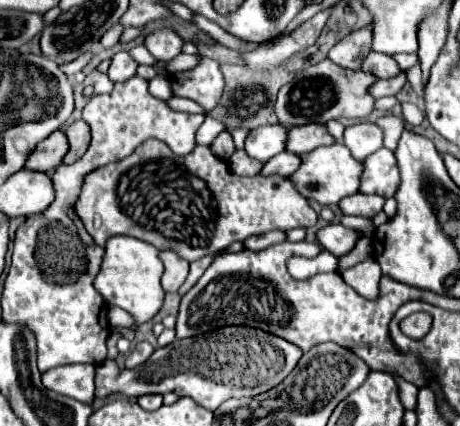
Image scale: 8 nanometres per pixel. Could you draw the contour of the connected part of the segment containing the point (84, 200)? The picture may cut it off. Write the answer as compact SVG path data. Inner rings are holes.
M147 139L129 157L89 173L75 209L99 247L105 247L109 237L131 235L161 251L171 249L187 261L271 229L289 231L317 223L317 213L289 177L241 177L207 145L179 157L159 139Z

